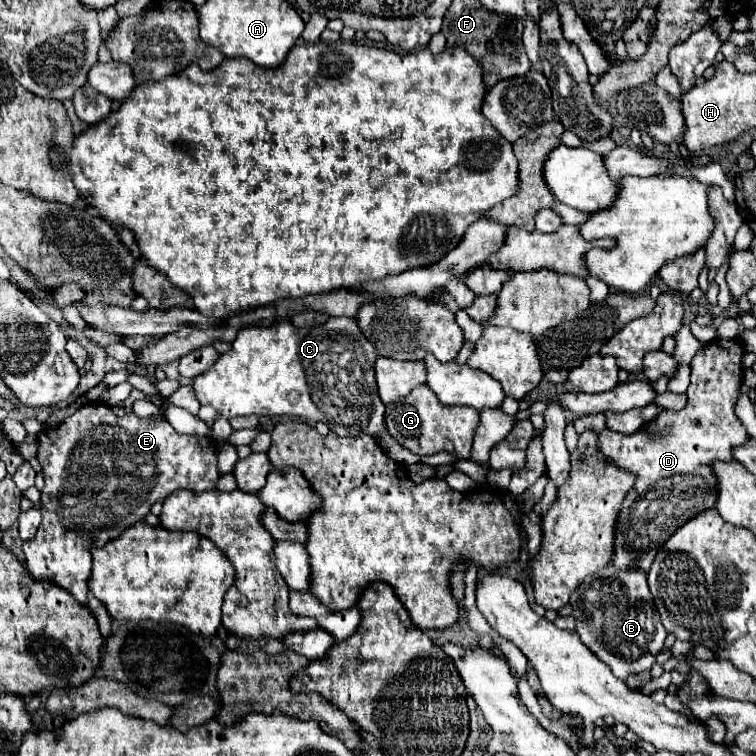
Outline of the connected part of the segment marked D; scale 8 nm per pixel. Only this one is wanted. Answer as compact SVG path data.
M716 338L714 342L706 344L690 362L692 376L690 376L690 386L686 390L688 406L684 410L680 412L664 410L632 436L624 436L608 428L604 428L598 434L598 450L602 458L636 474L636 482L622 502L622 510L618 512L618 524L614 530L612 566L616 570L630 570L638 566L640 570L648 572L658 548L672 536L672 532L676 532L680 526L684 526L686 520L694 518L702 510L714 506L716 480L712 476L710 464L712 460L732 460L730 450L748 438L746 428L734 414L734 402L740 394L740 382L742 382L742 356L744 348L740 346L738 340L726 342Z

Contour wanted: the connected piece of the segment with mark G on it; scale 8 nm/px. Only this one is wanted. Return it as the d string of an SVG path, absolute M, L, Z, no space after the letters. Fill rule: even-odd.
M426 384L416 386L406 398L386 406L386 428L390 436L420 456L432 456L440 450L446 450L466 460L472 450L472 436L478 420L478 410L472 406L444 406Z

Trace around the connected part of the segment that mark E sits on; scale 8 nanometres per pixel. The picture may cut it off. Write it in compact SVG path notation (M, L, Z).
M90 402L84 404L78 412L74 412L72 416L68 416L58 428L48 430L48 432L40 432L38 434L38 460L42 464L44 470L44 480L46 486L42 488L42 504L40 504L40 512L42 512L42 524L36 532L36 536L32 540L24 542L24 556L26 556L26 568L32 574L32 578L36 580L50 580L58 586L62 586L64 590L68 590L80 604L88 604L88 578L90 578L90 550L94 546L104 546L108 540L116 538L124 528L132 526L134 522L142 520L144 514L150 512L150 506L154 502L162 502L170 492L174 490L192 490L192 492L206 492L206 490L216 490L216 484L220 480L220 470L218 470L218 460L216 460L216 442L212 438L200 438L200 436L184 436L178 434L172 424L166 418L138 418L134 412L128 412L124 416L116 416L112 412L110 406L106 406L104 402Z

